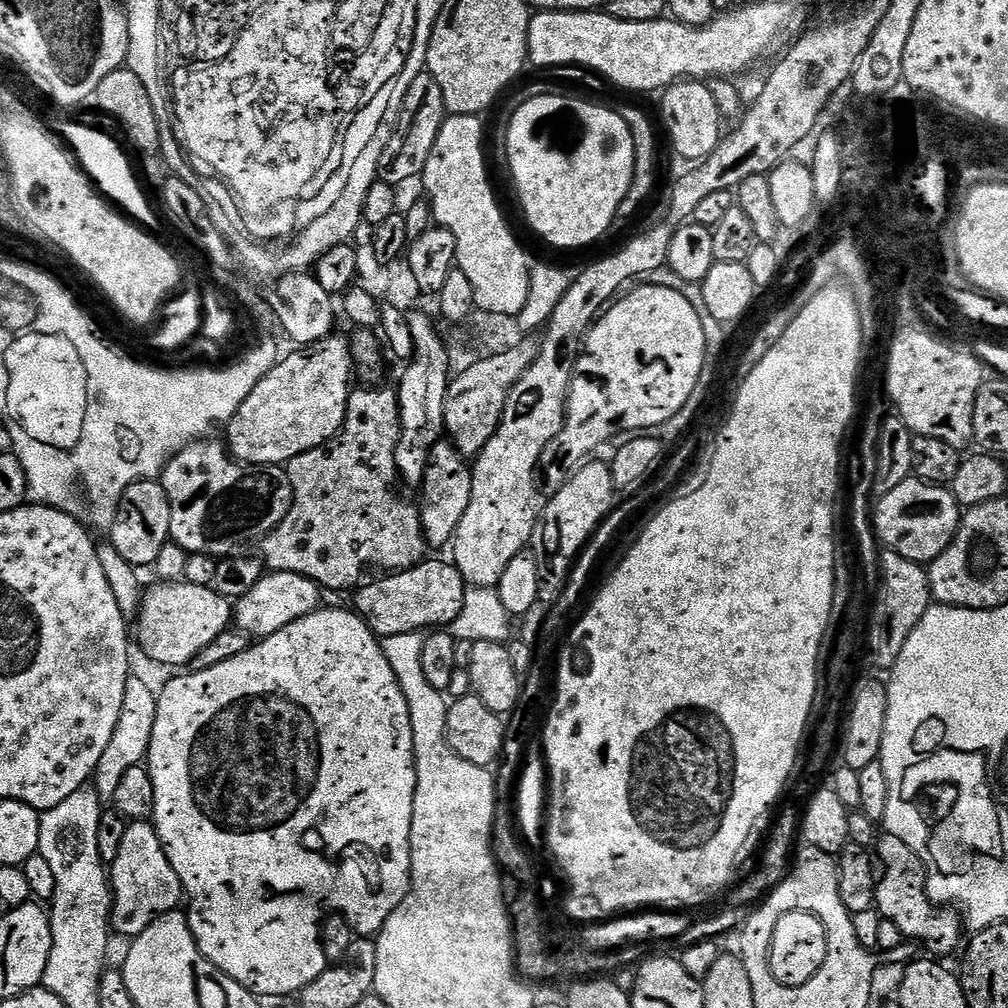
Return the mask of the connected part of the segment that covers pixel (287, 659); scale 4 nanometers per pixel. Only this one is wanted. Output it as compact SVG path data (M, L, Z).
M321 606L308 616L298 618L290 622L290 626L282 626L278 634L270 634L259 642L253 643L238 658L230 658L226 662L218 662L213 668L199 669L197 676L176 676L164 689L159 689L157 700L157 718L154 719L153 737L150 738L149 750L146 757L146 767L150 778L154 782L154 814L152 820L158 838L166 850L166 858L170 858L170 866L174 866L174 874L178 874L180 885L184 888L187 900L186 915L188 928L196 939L198 950L212 963L222 974L234 978L242 987L257 998L264 996L292 996L295 997L318 974L322 974L326 967L326 957L322 938L324 932L318 932L317 917L324 917L325 909L339 909L348 925L353 928L355 935L360 938L372 938L379 933L380 927L394 914L394 910L406 898L406 894L412 885L412 847L410 846L410 834L412 833L412 815L414 814L414 794L416 793L416 759L414 758L414 729L410 727L410 706L406 706L406 698L402 690L396 686L394 670L387 664L384 645L378 637L368 628L366 621L355 610L348 608L327 608Z

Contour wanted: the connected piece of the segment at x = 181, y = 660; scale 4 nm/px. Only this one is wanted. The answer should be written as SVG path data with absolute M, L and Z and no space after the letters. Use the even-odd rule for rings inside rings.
M156 582L149 592L147 589L143 593L138 605L134 636L140 639L141 650L154 663L191 665L200 652L218 638L218 634L229 631L233 620L233 601L216 592L212 586Z

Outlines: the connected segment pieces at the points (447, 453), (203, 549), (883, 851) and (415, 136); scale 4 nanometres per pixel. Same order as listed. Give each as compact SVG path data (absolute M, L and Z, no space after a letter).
M441 442L432 447L432 453L426 466L424 483L418 489L418 507L420 521L424 531L425 545L436 548L451 545L452 536L458 530L458 522L462 522L462 514L466 514L466 506L470 506L470 490L472 489L472 469L469 461L450 442Z
M205 438L196 440L193 444L186 444L182 450L178 450L170 458L170 462L165 466L162 473L162 483L166 490L166 498L170 502L170 540L171 543L178 545L189 554L196 553L198 555L211 556L213 558L230 557L237 550L236 548L244 548L248 543L259 541L261 538L272 532L278 524L282 522L282 518L286 518L286 514L292 505L292 487L290 486L290 478L287 471L283 467L269 467L265 470L263 467L244 466L240 461L235 460L229 455L227 447L221 441L216 441L216 438Z
M881 835L874 845L874 856L878 861L876 878L876 903L874 905L881 917L898 926L904 938L917 945L929 948L937 957L948 956L956 947L961 947L962 917L955 908L935 904L924 888L924 865L919 858L902 842L902 838Z
M427 70L420 72L418 78L410 82L410 90L406 90L406 98L402 102L402 110L390 134L390 142L386 142L386 150L382 150L382 156L377 158L376 179L387 184L403 186L407 180L412 180L415 176L416 179L423 177L430 150L434 150L434 142L438 142L438 130L442 130L445 119L442 86L434 82Z

